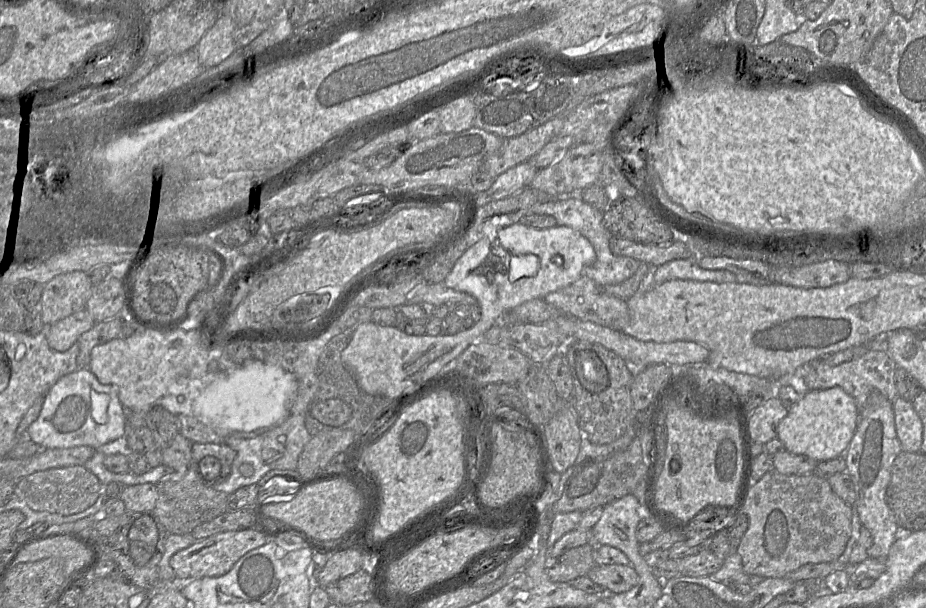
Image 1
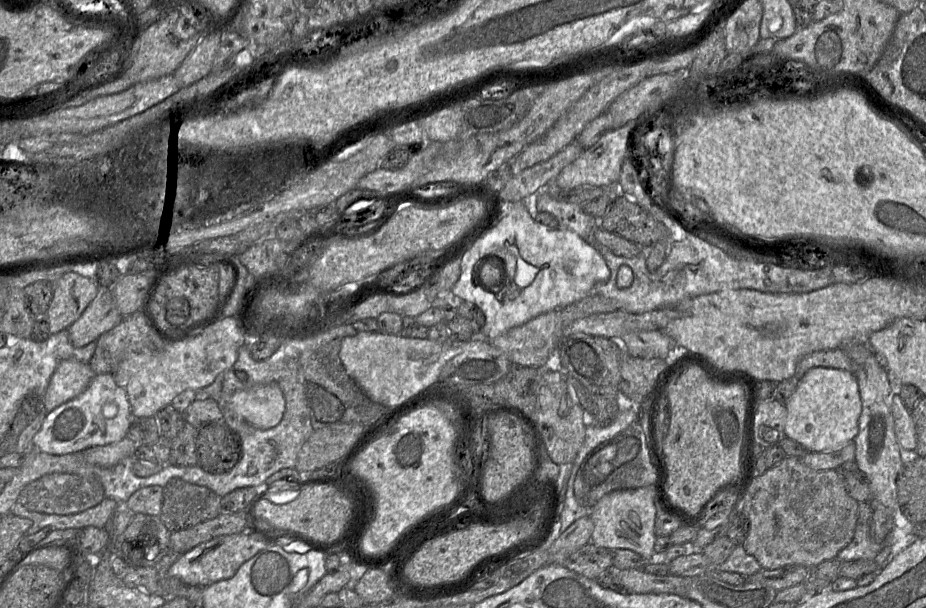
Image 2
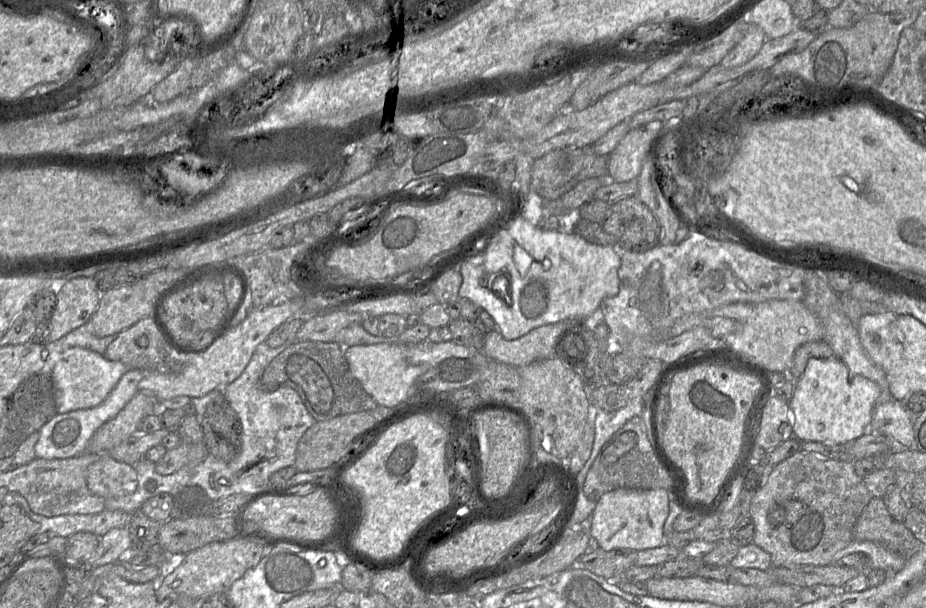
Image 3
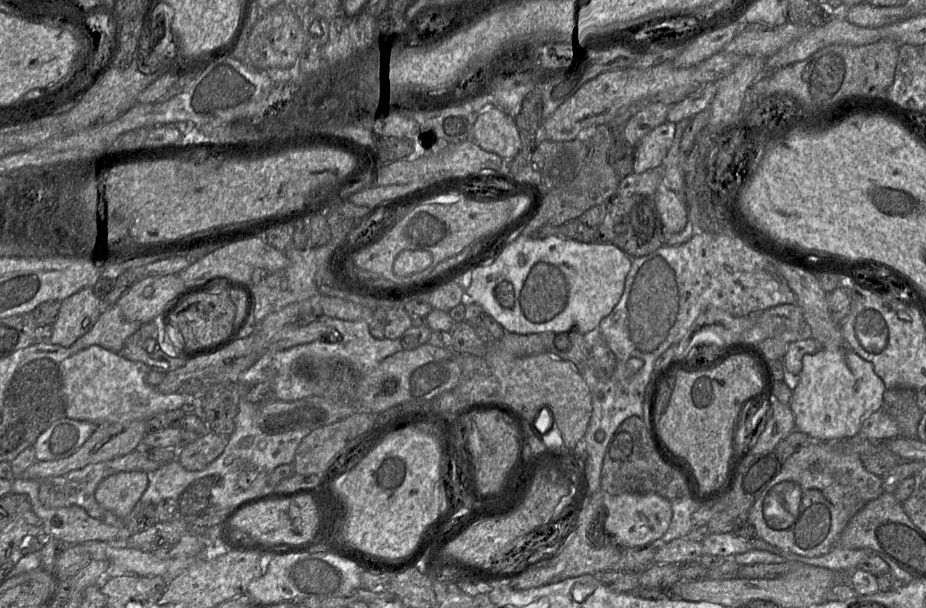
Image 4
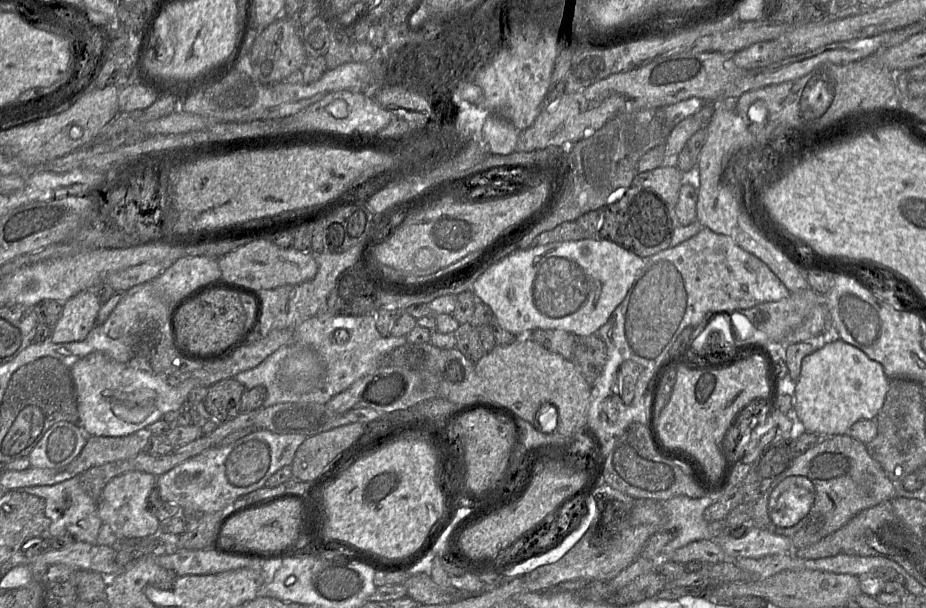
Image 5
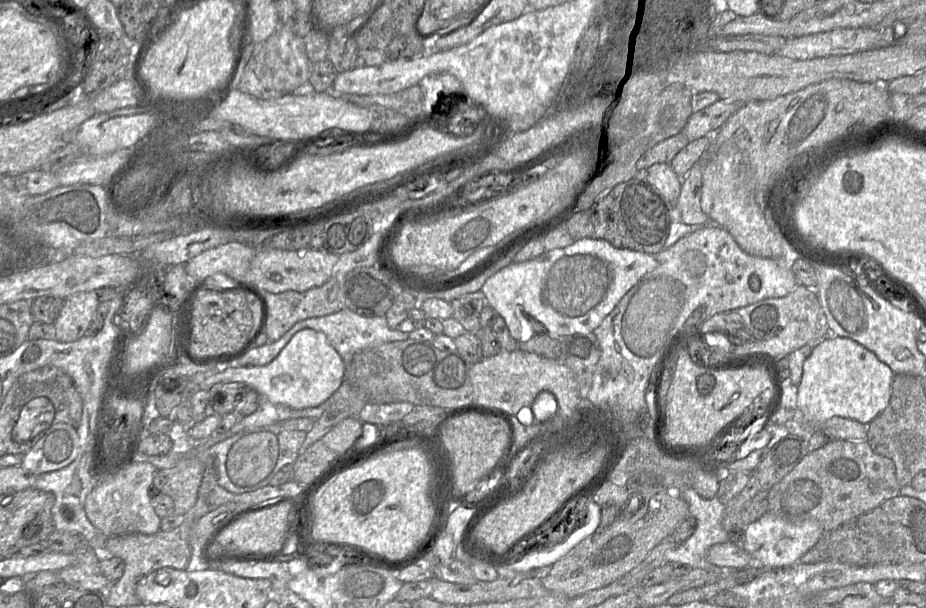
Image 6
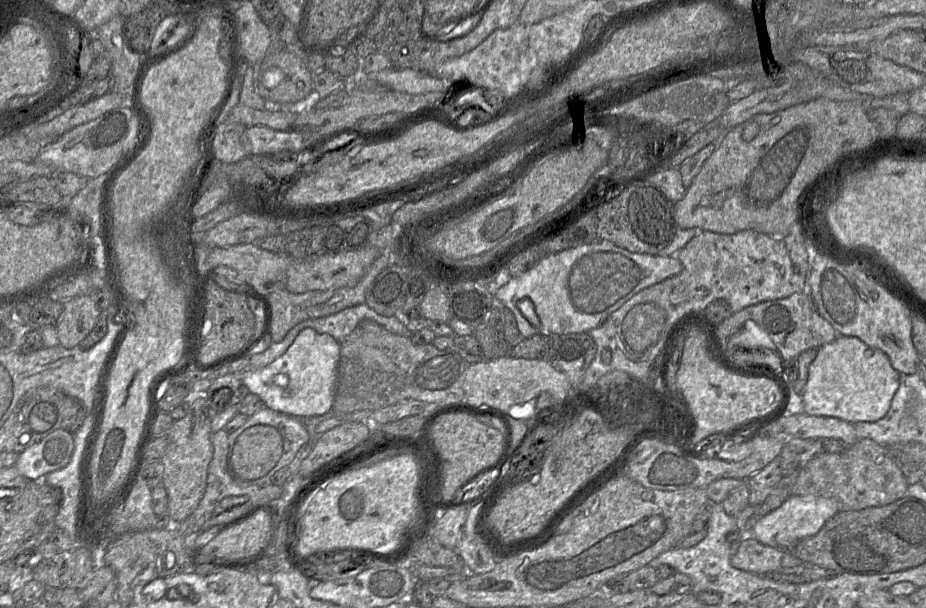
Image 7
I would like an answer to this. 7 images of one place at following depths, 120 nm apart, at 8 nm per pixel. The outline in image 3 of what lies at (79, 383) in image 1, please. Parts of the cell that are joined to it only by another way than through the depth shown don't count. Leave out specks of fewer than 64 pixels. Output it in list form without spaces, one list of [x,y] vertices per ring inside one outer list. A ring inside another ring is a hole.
[[[129,369],[100,405],[55,415],[39,431],[39,440],[35,445],[36,458],[61,459],[76,457],[85,453],[94,433],[104,423],[113,419],[138,392],[138,383],[143,376],[143,370]]]

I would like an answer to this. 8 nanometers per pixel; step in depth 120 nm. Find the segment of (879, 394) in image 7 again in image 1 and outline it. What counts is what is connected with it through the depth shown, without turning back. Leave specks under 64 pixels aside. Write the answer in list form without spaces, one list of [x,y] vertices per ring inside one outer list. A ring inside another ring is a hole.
[[[841,387],[809,390],[788,410],[778,425],[779,438],[785,449],[805,455],[818,462],[844,455],[859,423],[859,412],[854,398]]]

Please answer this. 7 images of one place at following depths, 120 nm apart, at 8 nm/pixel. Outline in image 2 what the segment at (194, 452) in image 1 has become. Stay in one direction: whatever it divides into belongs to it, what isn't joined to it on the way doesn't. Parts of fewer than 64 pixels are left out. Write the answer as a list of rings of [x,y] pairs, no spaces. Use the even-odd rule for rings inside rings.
[[[211,422],[198,429],[198,465],[208,473],[229,472],[241,458],[241,440],[224,422]]]

